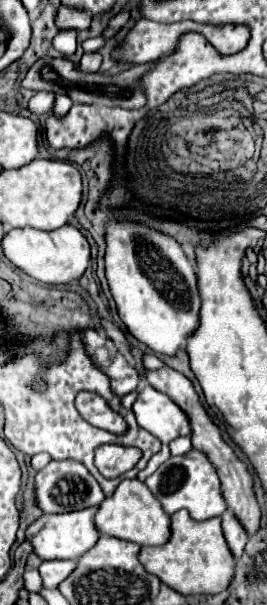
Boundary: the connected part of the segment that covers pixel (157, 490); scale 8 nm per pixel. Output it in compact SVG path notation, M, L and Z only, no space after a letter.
M194 448L182 456L170 456L152 476L146 478L146 486L160 500L162 508L168 514L174 514L186 508L194 520L208 520L208 518L220 516L226 510L226 500L222 496L216 468L212 466L212 462L204 452Z

